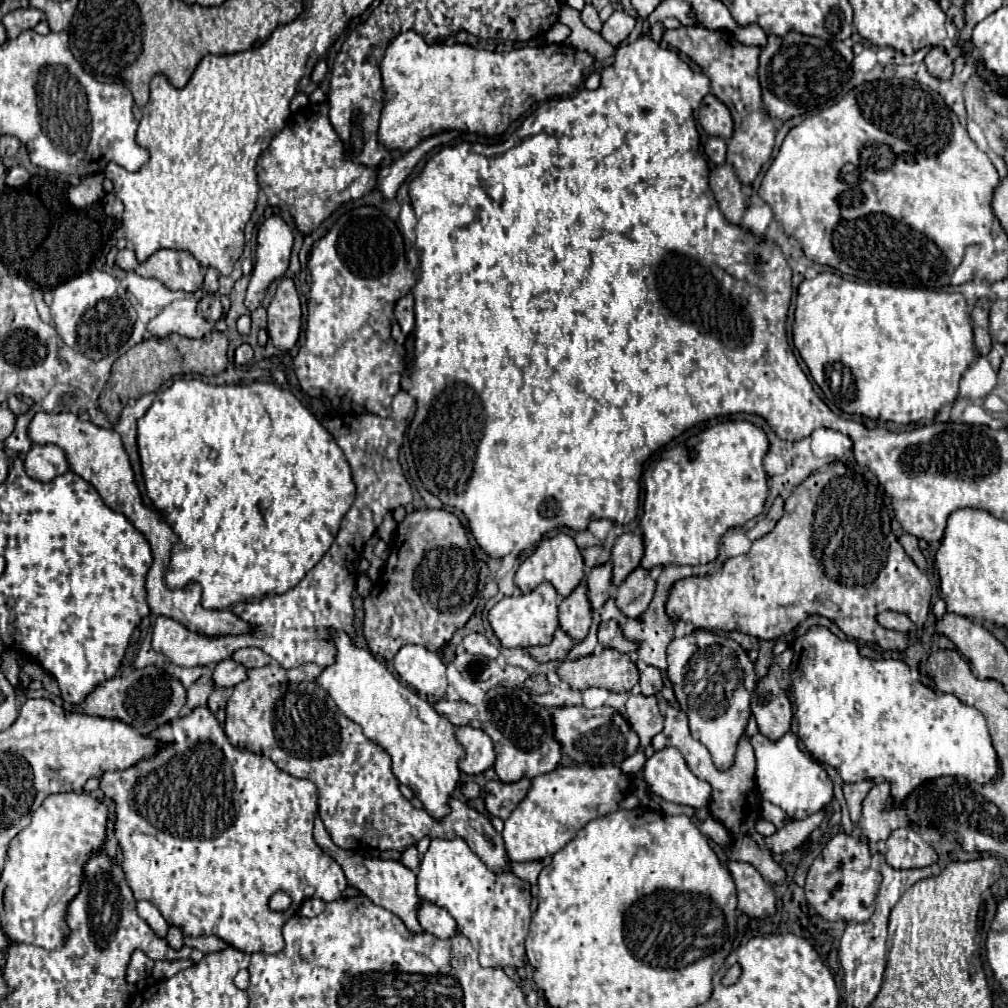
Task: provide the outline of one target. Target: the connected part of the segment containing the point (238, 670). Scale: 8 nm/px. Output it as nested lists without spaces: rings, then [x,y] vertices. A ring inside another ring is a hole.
[[[224,659],[214,665],[212,679],[216,687],[234,687],[236,683],[246,679],[246,669],[240,663],[234,663],[232,659]]]

